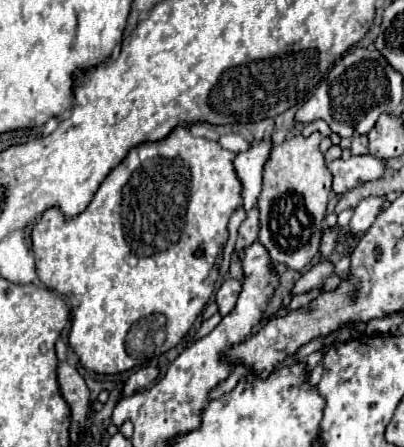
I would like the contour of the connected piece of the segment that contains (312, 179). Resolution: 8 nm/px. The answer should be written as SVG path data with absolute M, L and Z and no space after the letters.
M321 135L291 137L275 145L263 173L263 191L259 195L259 243L269 251L273 265L285 265L291 271L303 271L317 255L323 233L323 219L331 191L331 173L319 151Z

